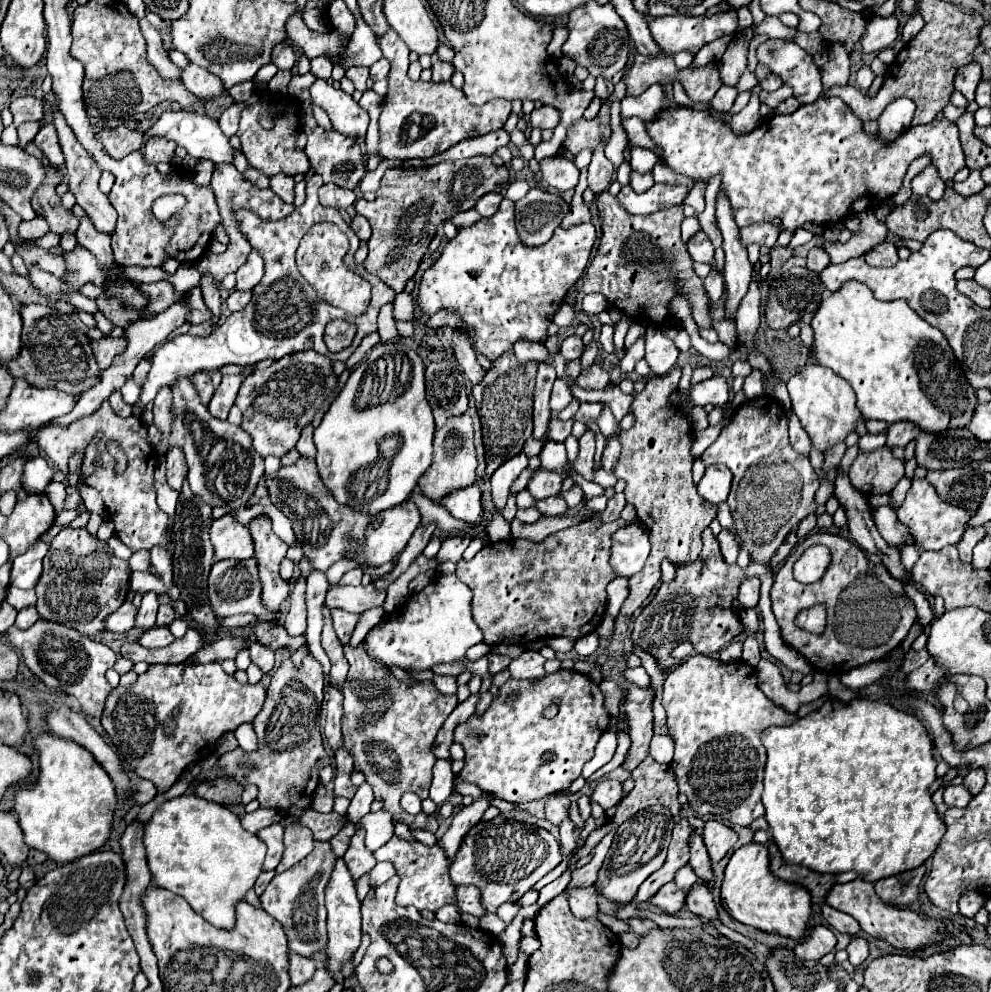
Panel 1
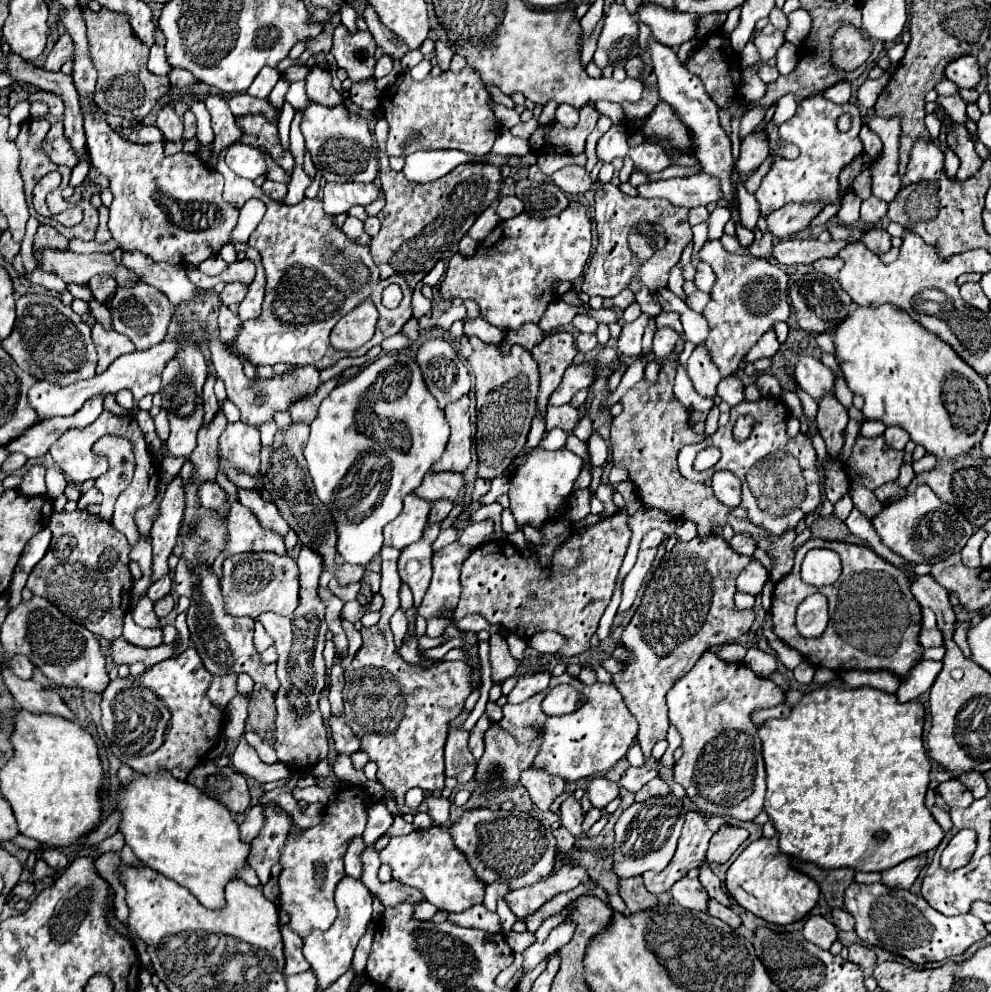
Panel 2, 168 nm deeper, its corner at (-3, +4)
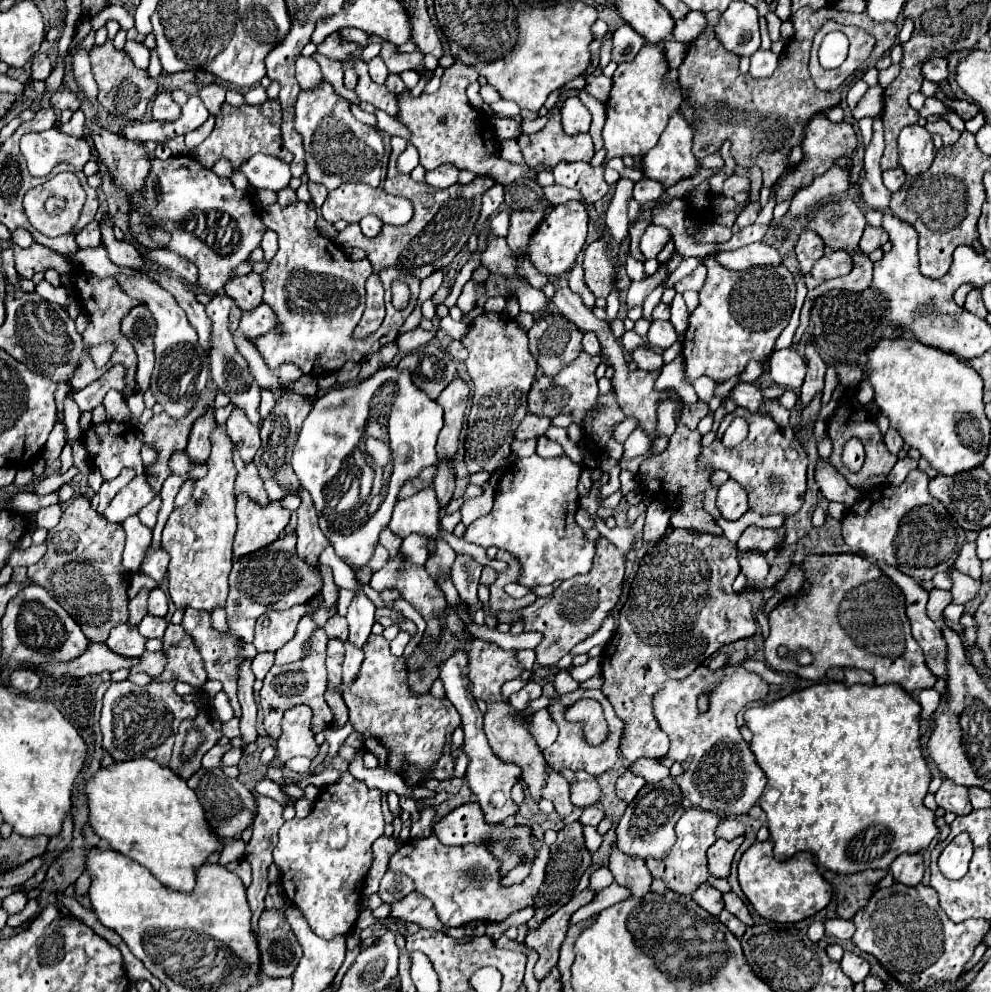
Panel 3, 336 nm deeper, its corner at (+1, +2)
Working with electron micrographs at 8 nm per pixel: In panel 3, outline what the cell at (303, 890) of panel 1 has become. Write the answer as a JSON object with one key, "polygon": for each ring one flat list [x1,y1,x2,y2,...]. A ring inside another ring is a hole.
{"polygon":[[349,772,341,776,335,784,321,790,311,814,303,820,293,818,279,830,279,842,273,850,273,860,281,870,283,890,293,906,297,906,311,930,321,938,333,938,337,934,347,934,357,920,357,898,361,898,365,874,373,862,371,844,383,834,385,822,381,814,381,792,369,790,363,782,355,780]]}

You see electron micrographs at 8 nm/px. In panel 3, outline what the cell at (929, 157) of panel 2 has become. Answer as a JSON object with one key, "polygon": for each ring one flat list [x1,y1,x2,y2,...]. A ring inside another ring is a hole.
{"polygon":[[919,124,905,126,905,130,899,134,899,164,903,172,915,178,933,164,933,158,935,148,931,134]]}

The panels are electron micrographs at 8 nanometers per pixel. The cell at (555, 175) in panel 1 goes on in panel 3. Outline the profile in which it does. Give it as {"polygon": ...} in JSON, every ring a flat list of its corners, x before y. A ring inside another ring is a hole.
{"polygon":[[559,162,553,176,555,184,579,190,589,204,601,200,609,190,609,184,603,180,603,168,593,168,587,162]]}

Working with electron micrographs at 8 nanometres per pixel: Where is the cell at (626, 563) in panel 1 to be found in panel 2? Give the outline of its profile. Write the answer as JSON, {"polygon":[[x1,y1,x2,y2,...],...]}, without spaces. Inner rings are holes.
{"polygon":[[649,530,649,532,643,536,641,548,643,548,643,550,645,550,645,548,655,548,655,546,659,546,659,544,663,542,663,538,665,538,665,534,663,534,661,530]]}

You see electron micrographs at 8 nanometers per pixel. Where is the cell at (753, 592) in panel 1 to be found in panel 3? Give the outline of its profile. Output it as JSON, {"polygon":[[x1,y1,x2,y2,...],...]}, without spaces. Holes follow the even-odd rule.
{"polygon":[[745,552,741,554,741,572,745,574,747,582,763,582,767,578,767,572,769,572,769,564,765,562,765,556,761,552]]}

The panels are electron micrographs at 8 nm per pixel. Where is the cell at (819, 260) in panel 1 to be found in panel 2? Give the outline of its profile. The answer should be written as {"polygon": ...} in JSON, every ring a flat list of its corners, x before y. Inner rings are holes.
{"polygon":[[835,256,835,258,821,258,821,260,817,260,817,262,813,264,813,268,815,268,817,272,827,274,827,276,835,276,835,274,843,268,843,260,841,260,839,256]]}

